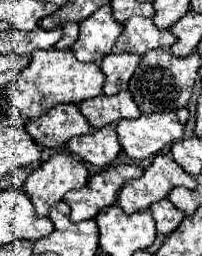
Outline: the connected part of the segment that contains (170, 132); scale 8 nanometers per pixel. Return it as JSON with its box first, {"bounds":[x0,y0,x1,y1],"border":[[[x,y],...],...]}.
{"bounds":[118,111,184,159],"border":[[[174,111],[140,115],[138,119],[118,121],[118,139],[124,153],[132,159],[148,159],[164,145],[170,145],[184,135],[184,125]]]}

